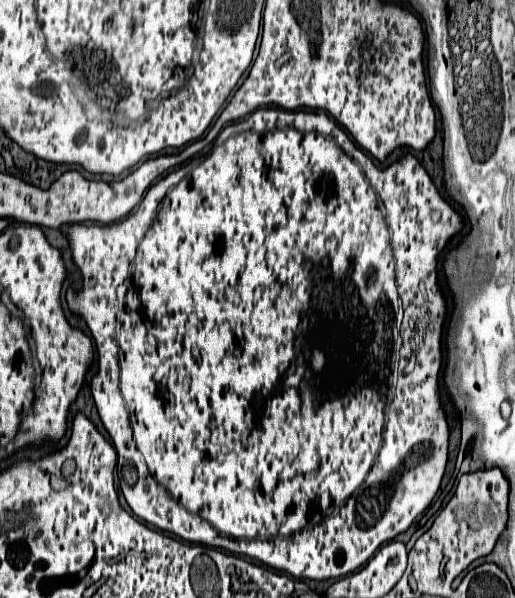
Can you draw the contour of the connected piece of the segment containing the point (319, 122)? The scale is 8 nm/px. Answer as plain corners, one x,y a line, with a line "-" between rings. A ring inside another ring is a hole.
257,109
257,111
251,113
249,117
225,126
213,142
213,147
209,153
205,155
203,161
199,161
199,163
189,161
181,171
173,171
173,173
167,175
165,179
157,181
157,183
147,191
147,195
143,197
141,205
139,205
127,219
123,219
121,223
115,223
115,225
69,225
69,229
67,229
69,245
71,245
71,253
73,253
73,261
75,261
75,267
79,269
79,275
81,275
81,289
79,289
79,291
69,289
69,291
67,291
67,303
69,303
69,307
71,307
77,315
81,315
81,317
85,319
85,323
87,323
87,327
89,327
89,331
91,331
91,337
93,337
93,341
95,341
99,371
97,371
97,375
95,375
93,381
91,381
91,393
93,393
93,399
95,399
95,405
97,405
101,423
105,425
105,429
107,429
107,433
109,433
109,439
111,439
111,443
113,443
113,447
115,447
115,451
117,451
119,487
121,487
121,493
123,493
127,505
131,507
131,511
133,511
139,519
143,519
143,521
159,527
161,531
173,533
173,535
177,535
177,537
181,537
181,539
185,539
185,541
189,541
189,543
201,543
201,545
205,543
205,545
209,545
209,547
221,547
221,549
227,549
229,553
247,555
247,557
251,557
251,559
257,559
257,561
261,561
263,565
267,565
267,567
271,567
271,569
287,571
287,573
291,573
291,575
297,577
297,579
315,579
315,581
337,579
337,577
345,577
345,575
357,571
361,565
365,565
365,563
373,557
373,553
375,553
383,543
387,543
387,541
395,539
399,533
407,531
409,525
415,521
415,517
421,515
421,513
429,507
429,503
433,501
435,493
439,491
439,485
441,485
441,479
443,479
443,473
445,473
445,465
447,465
447,455
449,455
449,423
447,423
445,408
449,403
452,403
452,401
446,398
446,395
443,395
441,384
441,375
444,366
444,344
442,339
444,338
449,307
447,306
448,294
445,290
444,279
439,279
439,270
441,270
443,253
451,244
454,244
453,237
456,235
458,243
462,235
461,229
463,229
463,225
465,225
465,223
463,223
463,217
449,205
445,198
441,197
441,193
439,193
439,189
435,187
435,183
431,181
431,177
427,175
427,171
421,167
421,163
419,163
413,155
405,155
401,161
393,163
391,167
381,169
381,167
377,167
361,149
357,149
357,147
353,145
353,141
349,139
349,143
347,143
347,145
349,145
349,151
347,151
347,153
353,157
353,159
351,159
351,157
341,149
341,145
337,143
337,139
345,139
345,137
347,137
347,135
343,133
343,129
337,127
335,121
331,121
325,113
285,111
285,109
-
379,201
381,201
383,213
381,213
-
433,209
439,209
439,211
441,211
441,221
431,221
430,214
-
129,261
131,261
131,289
127,289
127,293
118,301
115,291
117,291
119,285
127,279
-
397,269
409,269
411,273
415,273
415,277
421,277
421,281
411,281
411,275
407,275
407,273
397,273
-
401,300
402,304
405,305
405,331
407,331
407,335
413,335
413,331
419,331
419,325
425,325
425,323
427,323
427,312
434,312
434,314
431,315
430,326
423,336
420,336
421,343
419,343
419,347
413,347
413,349
415,349
415,351
413,351
413,365
409,365
405,359
401,359
401,363
399,363
399,349
401,349
401,345
403,345
403,339
401,339
403,305
401,305
-
117,333
119,333
119,361
116,340
-
389,405
391,405
391,411
387,413
387,421
385,421
385,407
389,407
-
369,473
371,473
371,499
353,499
355,491
363,485
363,481
369,477

